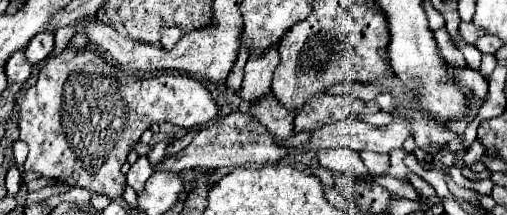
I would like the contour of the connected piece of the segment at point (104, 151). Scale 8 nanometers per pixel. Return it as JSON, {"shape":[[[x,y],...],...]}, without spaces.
{"shape":[[[64,49],[58,57],[48,59],[40,69],[36,85],[26,89],[26,93],[18,93],[16,99],[20,103],[20,139],[30,149],[24,169],[38,171],[42,177],[54,177],[70,185],[106,193],[112,199],[122,197],[126,185],[122,165],[126,163],[132,145],[152,123],[168,121],[186,129],[194,129],[204,127],[204,123],[214,119],[214,115],[218,113],[218,105],[214,103],[210,93],[194,77],[160,73],[148,79],[136,79],[116,65],[106,65],[104,59],[100,59],[100,55],[90,53],[86,49]]]}

